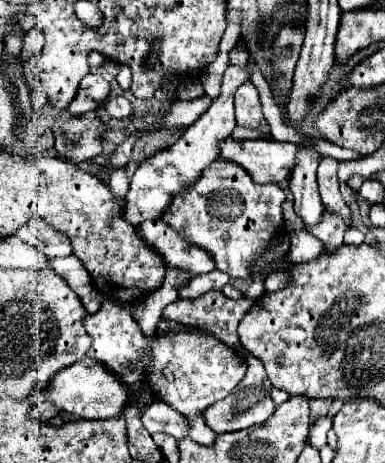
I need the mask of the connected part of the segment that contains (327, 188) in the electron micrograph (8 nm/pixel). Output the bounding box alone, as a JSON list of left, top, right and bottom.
[317,158,351,226]

